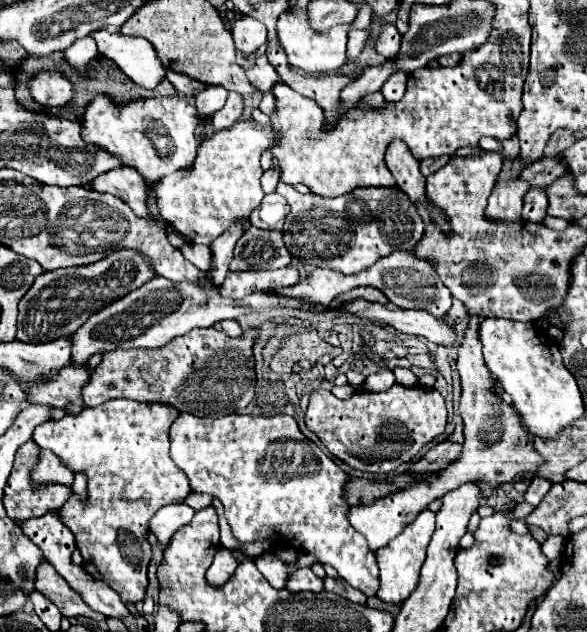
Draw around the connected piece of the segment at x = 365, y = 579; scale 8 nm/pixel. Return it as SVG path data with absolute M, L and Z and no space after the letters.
M180 413L176 417L176 421L172 423L172 427L170 427L170 457L186 473L192 491L196 491L196 493L210 493L210 495L216 495L222 501L224 513L226 513L226 519L228 519L228 525L232 529L232 535L240 543L250 543L250 541L256 541L256 539L266 539L266 541L272 543L272 547L286 547L286 545L290 545L290 547L294 547L300 553L306 551L312 557L316 557L322 565L324 563L332 565L344 581L348 581L352 587L360 589L364 595L368 595L368 597L376 595L376 591L378 591L378 565L376 565L376 557L368 549L364 537L356 529L352 529L352 525L348 523L348 509L350 509L350 505L344 499L344 495L346 495L346 483L348 483L348 473L342 471L334 463L334 459L330 459L324 451L320 451L320 447L314 441L306 439L300 433L294 417L290 417L290 415L262 417L262 415L236 415L236 413L232 413L232 415L218 417L218 419L206 419L206 417L196 417L192 413Z

